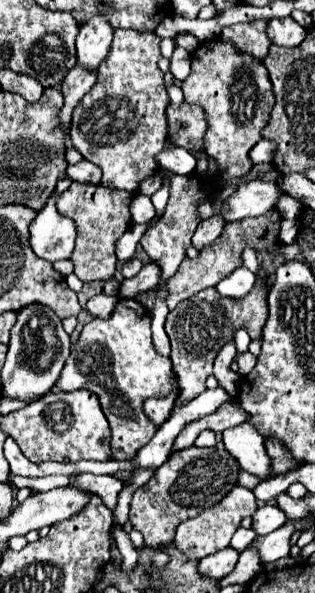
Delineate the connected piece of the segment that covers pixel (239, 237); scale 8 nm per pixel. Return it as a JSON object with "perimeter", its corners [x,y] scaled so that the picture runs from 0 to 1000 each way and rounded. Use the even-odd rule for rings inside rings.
{"perimeter":[[[879,352],[848,356],[829,366],[797,366],[797,369],[765,369],[746,376],[721,376],[708,396],[657,420],[638,423],[632,437],[587,437],[562,460],[530,474],[524,491],[524,511],[537,521],[556,521],[556,514],[619,494],[632,494],[638,487],[657,484],[683,484],[702,470],[714,470],[721,464],[733,464],[752,450],[771,450],[771,420],[797,417],[816,427],[848,427],[854,433],[879,433],[886,430],[886,417],[892,417],[892,403],[886,403],[886,379],[892,379],[892,363]]]}

